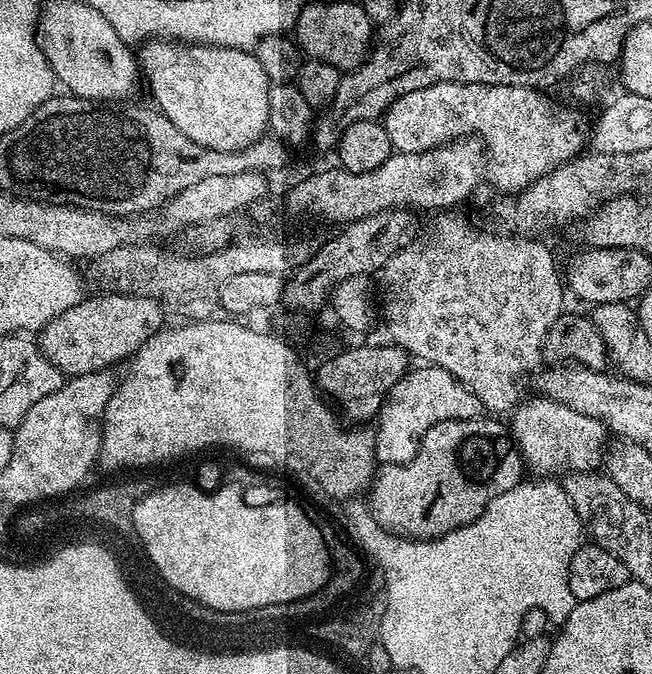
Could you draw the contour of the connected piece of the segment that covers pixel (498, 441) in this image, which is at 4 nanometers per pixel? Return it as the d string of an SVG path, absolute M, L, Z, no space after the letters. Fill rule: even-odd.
M477 418L475 420L447 420L446 422L438 422L438 426L434 426L430 430L426 430L426 434L420 439L420 449L414 454L412 460L407 460L405 464L385 464L371 478L370 491L366 496L366 503L371 511L372 516L378 522L378 526L382 526L386 531L393 532L396 536L405 536L407 540L434 540L437 536L445 536L447 532L453 532L455 528L462 527L463 524L469 524L470 521L476 520L486 510L486 506L498 494L502 494L506 490L510 490L515 484L521 483L522 461L520 453L514 447L514 441L510 435L509 429L499 424L499 419L488 418L492 420L484 420L485 418Z

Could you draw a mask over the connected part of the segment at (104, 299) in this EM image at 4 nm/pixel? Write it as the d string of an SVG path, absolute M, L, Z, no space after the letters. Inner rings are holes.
M101 294L93 300L81 299L70 310L58 314L39 333L38 347L65 377L103 372L119 360L127 361L148 337L165 327L166 312L149 297Z

